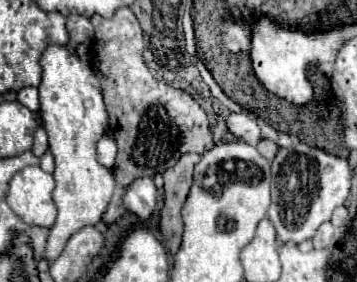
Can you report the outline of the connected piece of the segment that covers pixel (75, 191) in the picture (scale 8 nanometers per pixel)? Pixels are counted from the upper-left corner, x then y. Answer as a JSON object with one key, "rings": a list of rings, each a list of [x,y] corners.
{"rings":[[[49,45],[43,51],[39,65],[43,69],[39,85],[39,113],[49,135],[49,151],[55,157],[53,177],[57,185],[53,199],[59,209],[45,249],[45,257],[51,263],[55,257],[59,257],[73,233],[101,221],[113,197],[115,175],[95,159],[95,143],[105,135],[109,123],[101,97],[101,83],[91,65],[83,63],[63,45]]]}

